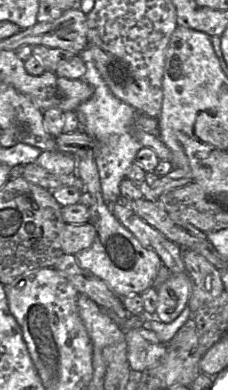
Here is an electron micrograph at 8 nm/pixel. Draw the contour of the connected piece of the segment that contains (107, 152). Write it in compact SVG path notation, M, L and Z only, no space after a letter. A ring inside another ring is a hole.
M85 49L80 54L86 66L83 80L93 88L90 99L80 104L75 113L79 120L79 130L87 133L96 143L96 157L103 199L108 205L121 198L120 183L134 163L136 154L143 148L132 136L131 128L136 124L135 108L115 97L98 72L89 52Z

